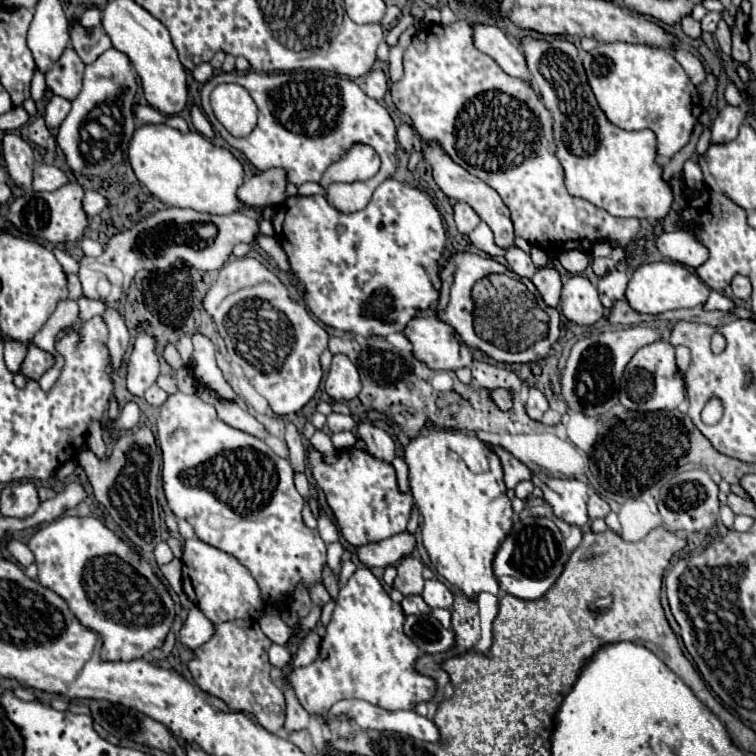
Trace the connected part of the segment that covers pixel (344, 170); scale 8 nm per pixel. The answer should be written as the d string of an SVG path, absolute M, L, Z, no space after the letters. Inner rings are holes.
M355 143L340 160L331 164L322 176L319 184L323 187L333 182L355 183L355 181L367 181L375 173L378 173L381 160L373 147L365 143Z

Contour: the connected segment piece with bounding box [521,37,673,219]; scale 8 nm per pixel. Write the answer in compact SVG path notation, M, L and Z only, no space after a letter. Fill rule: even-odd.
M525 37L521 41L523 45L523 53L527 57L527 67L531 71L531 77L533 77L533 85L537 85L539 93L541 93L541 99L543 99L543 105L551 111L551 117L553 117L553 139L555 139L555 155L565 171L565 187L567 191L573 195L573 197L581 197L581 199L587 199L589 203L593 203L595 207L601 207L605 209L607 213L611 213L613 217L635 217L635 219L663 219L669 209L671 209L671 203L673 203L673 193L671 193L671 187L661 179L661 167L657 165L657 155L655 155L655 133L651 133L649 129L643 129L643 131L623 131L615 125L611 125L605 117L605 113L599 109L597 101L595 101L595 95L591 91L591 87L587 85L587 75L583 71L583 65L579 61L579 55L577 55L577 47L567 41L567 39L557 39L557 37L549 37L549 39L529 39Z

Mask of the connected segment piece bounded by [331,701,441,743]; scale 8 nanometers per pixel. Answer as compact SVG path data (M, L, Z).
M339 701L331 707L331 713L347 713L363 729L403 733L429 743L437 743L441 739L437 725L415 711L389 711L367 701Z

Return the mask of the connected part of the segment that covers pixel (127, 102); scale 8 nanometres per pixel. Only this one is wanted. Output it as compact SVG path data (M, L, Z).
M109 49L97 61L85 67L83 89L71 103L71 111L61 123L57 135L57 143L73 171L83 175L101 175L123 161L129 139L135 131L135 119L131 113L135 93L135 71L127 57L117 49Z

